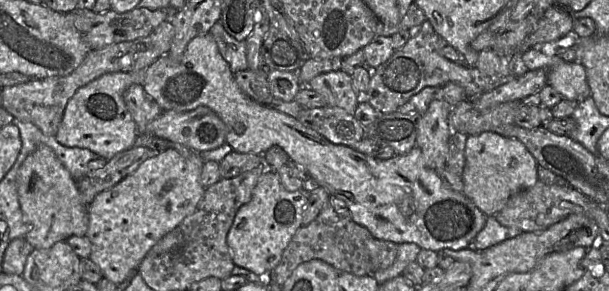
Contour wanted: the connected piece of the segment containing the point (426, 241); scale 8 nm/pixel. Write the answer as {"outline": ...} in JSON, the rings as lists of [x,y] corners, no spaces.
{"outline":[[[210,33],[193,38],[181,60],[174,60],[169,54],[155,60],[145,70],[142,86],[163,111],[187,112],[199,106],[213,110],[227,127],[226,143],[236,152],[264,155],[273,146],[281,147],[290,159],[305,168],[330,196],[343,200],[353,221],[368,229],[376,239],[396,244],[414,243],[421,249],[435,252],[446,248],[460,250],[470,247],[476,235],[485,226],[487,216],[463,193],[443,185],[437,172],[425,165],[422,151],[417,145],[406,154],[381,160],[360,153],[355,148],[334,144],[296,118],[249,98],[238,87],[234,73],[221,56]]]}

